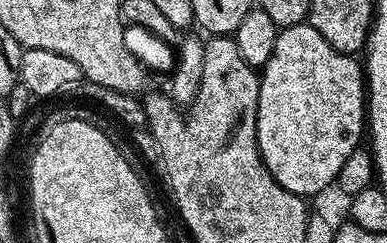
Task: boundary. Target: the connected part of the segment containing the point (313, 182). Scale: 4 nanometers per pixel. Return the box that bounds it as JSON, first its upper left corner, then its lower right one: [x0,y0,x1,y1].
[256,23,367,199]

